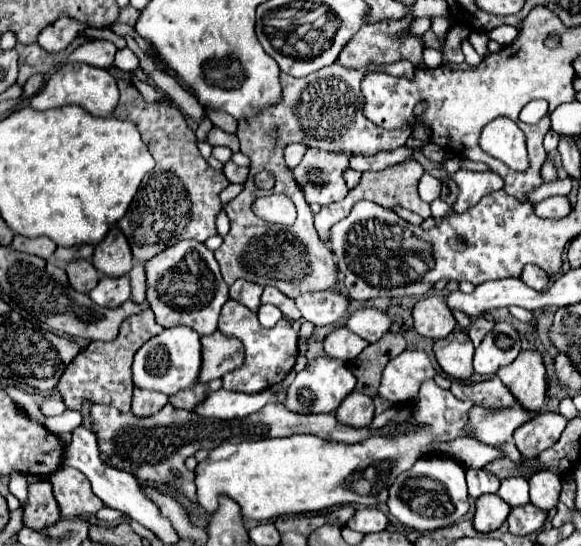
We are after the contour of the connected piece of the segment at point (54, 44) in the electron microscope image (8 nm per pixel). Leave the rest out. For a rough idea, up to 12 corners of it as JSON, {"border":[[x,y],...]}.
{"border":[[63,17],[37,41],[49,55],[65,51],[83,23]]}

